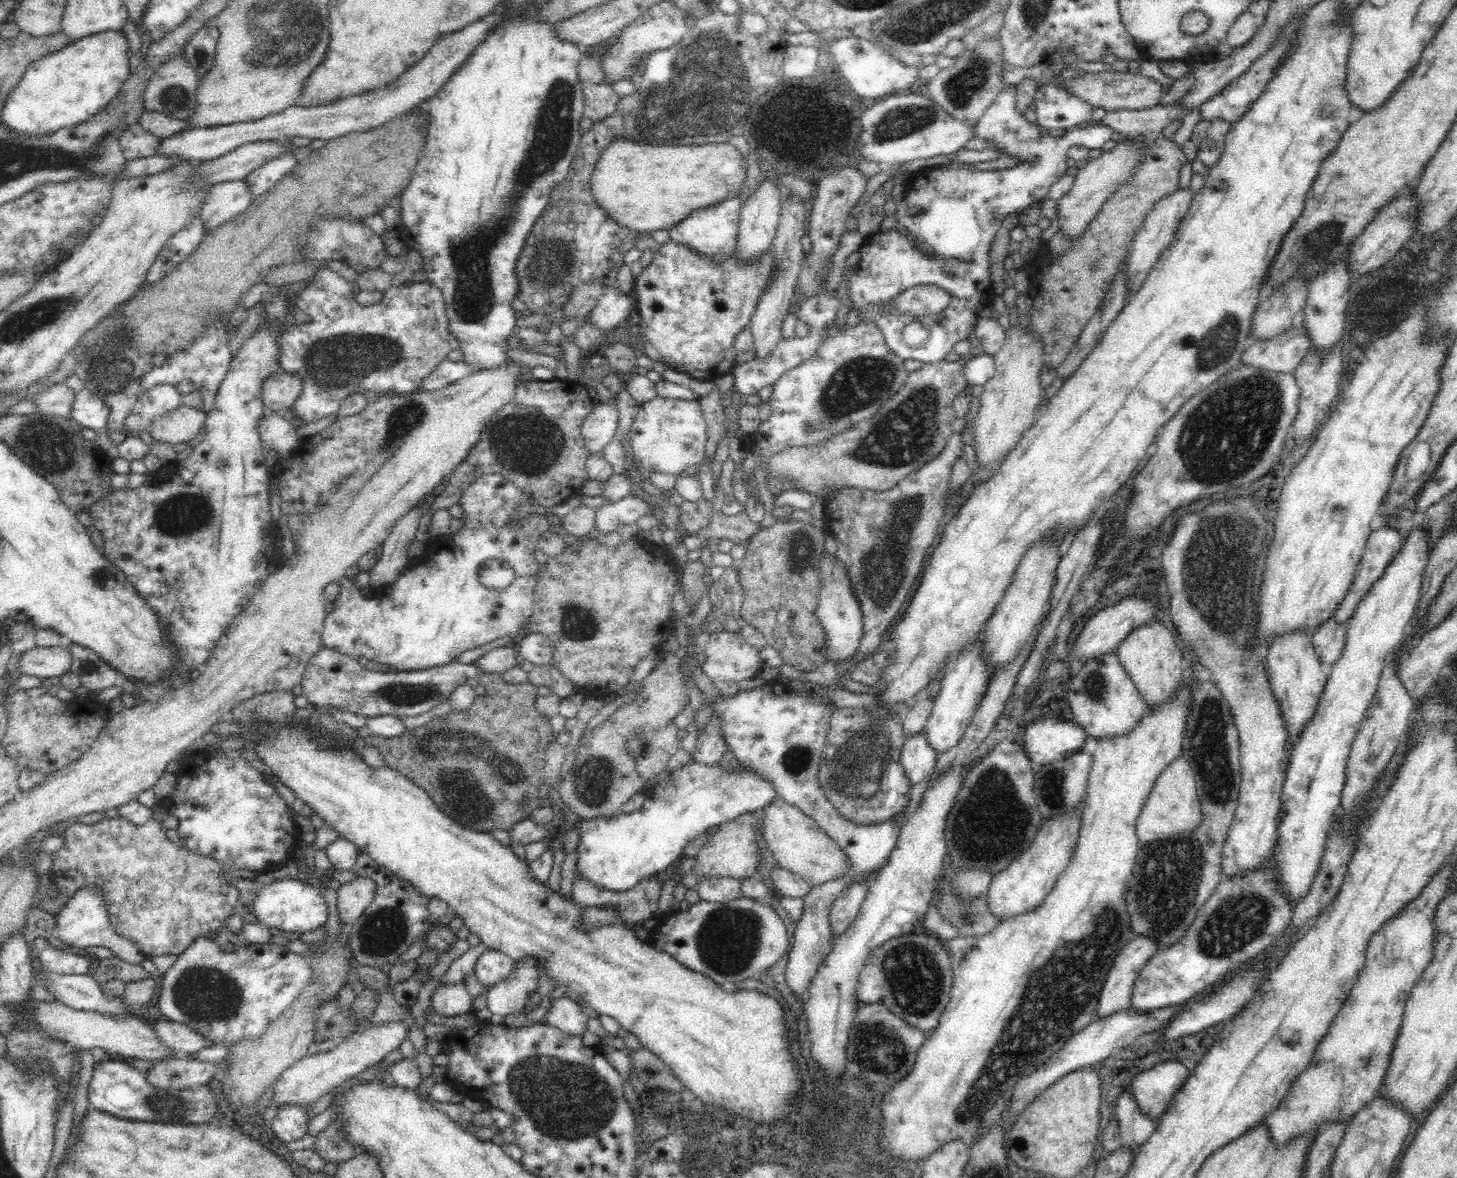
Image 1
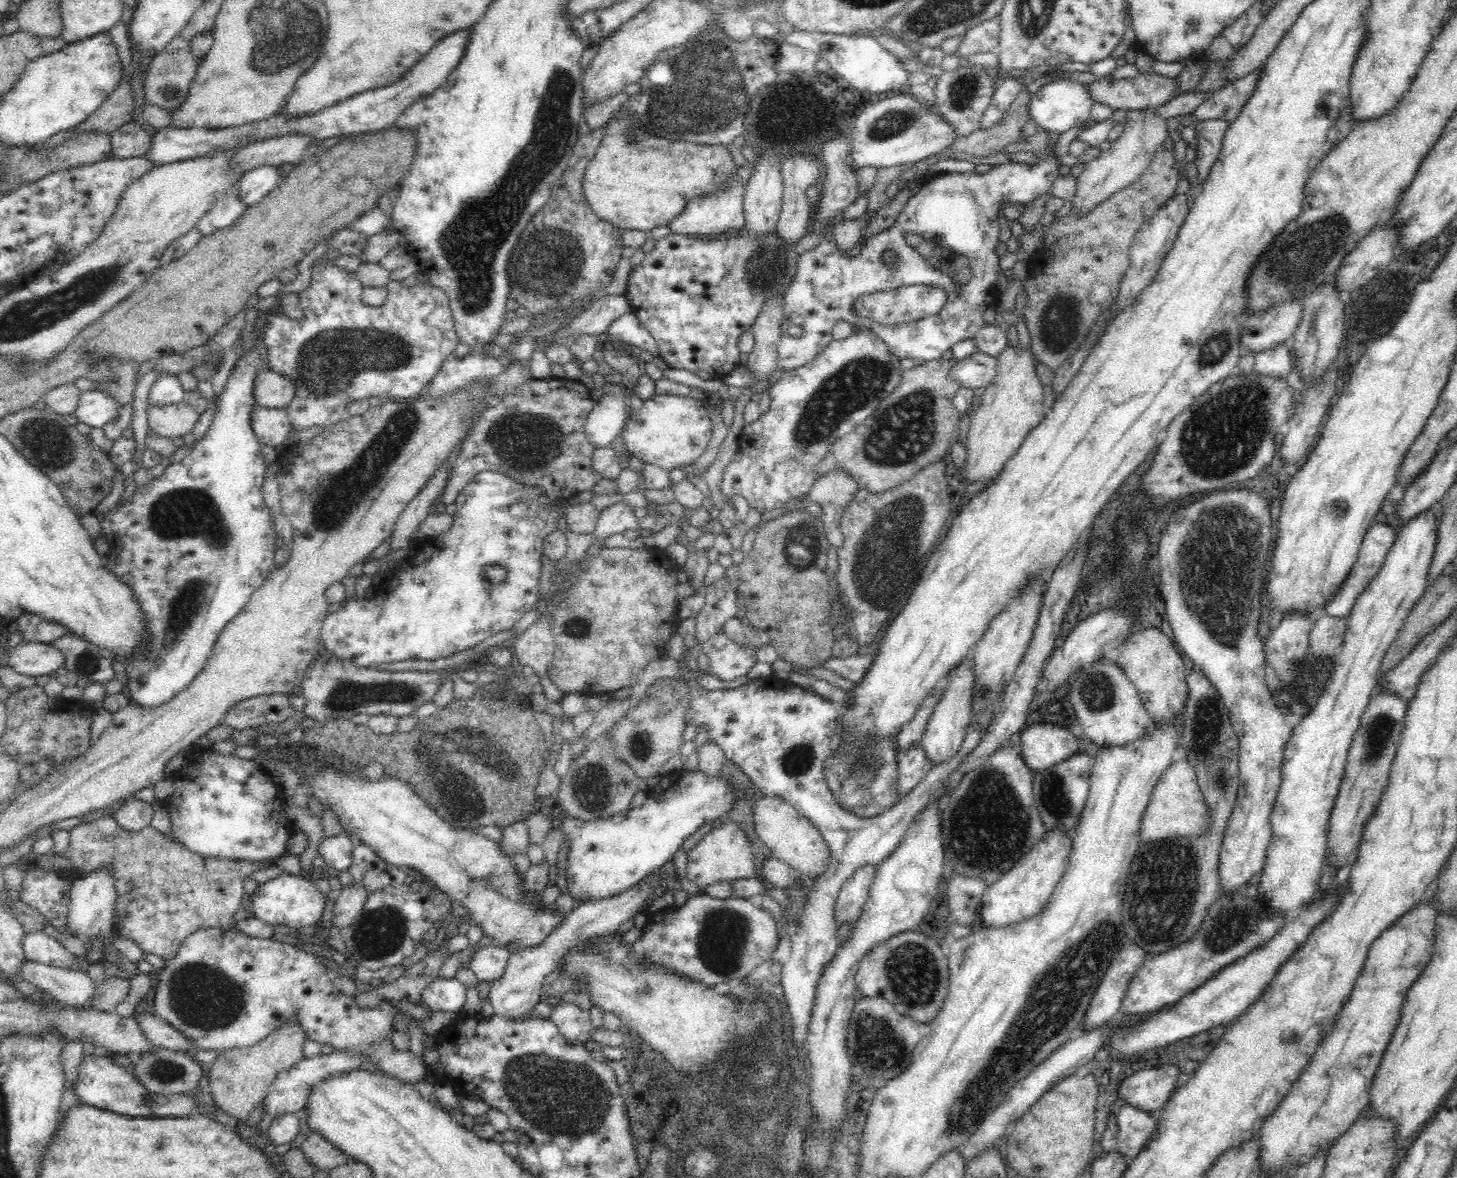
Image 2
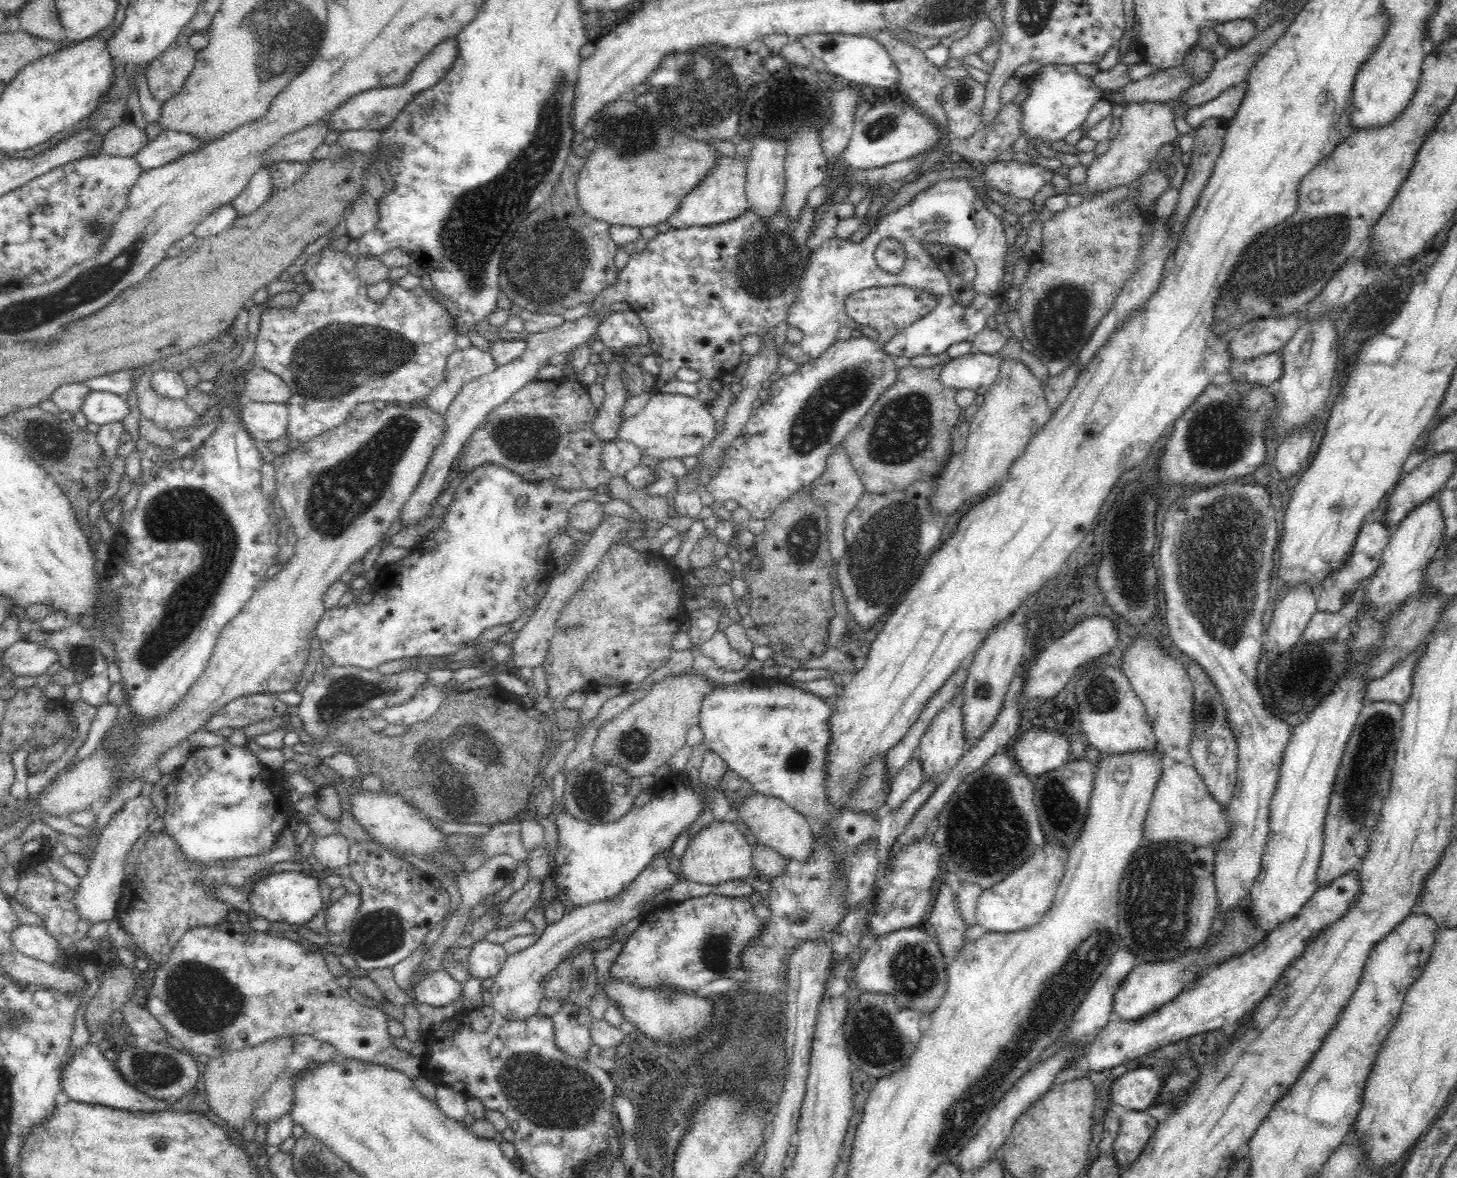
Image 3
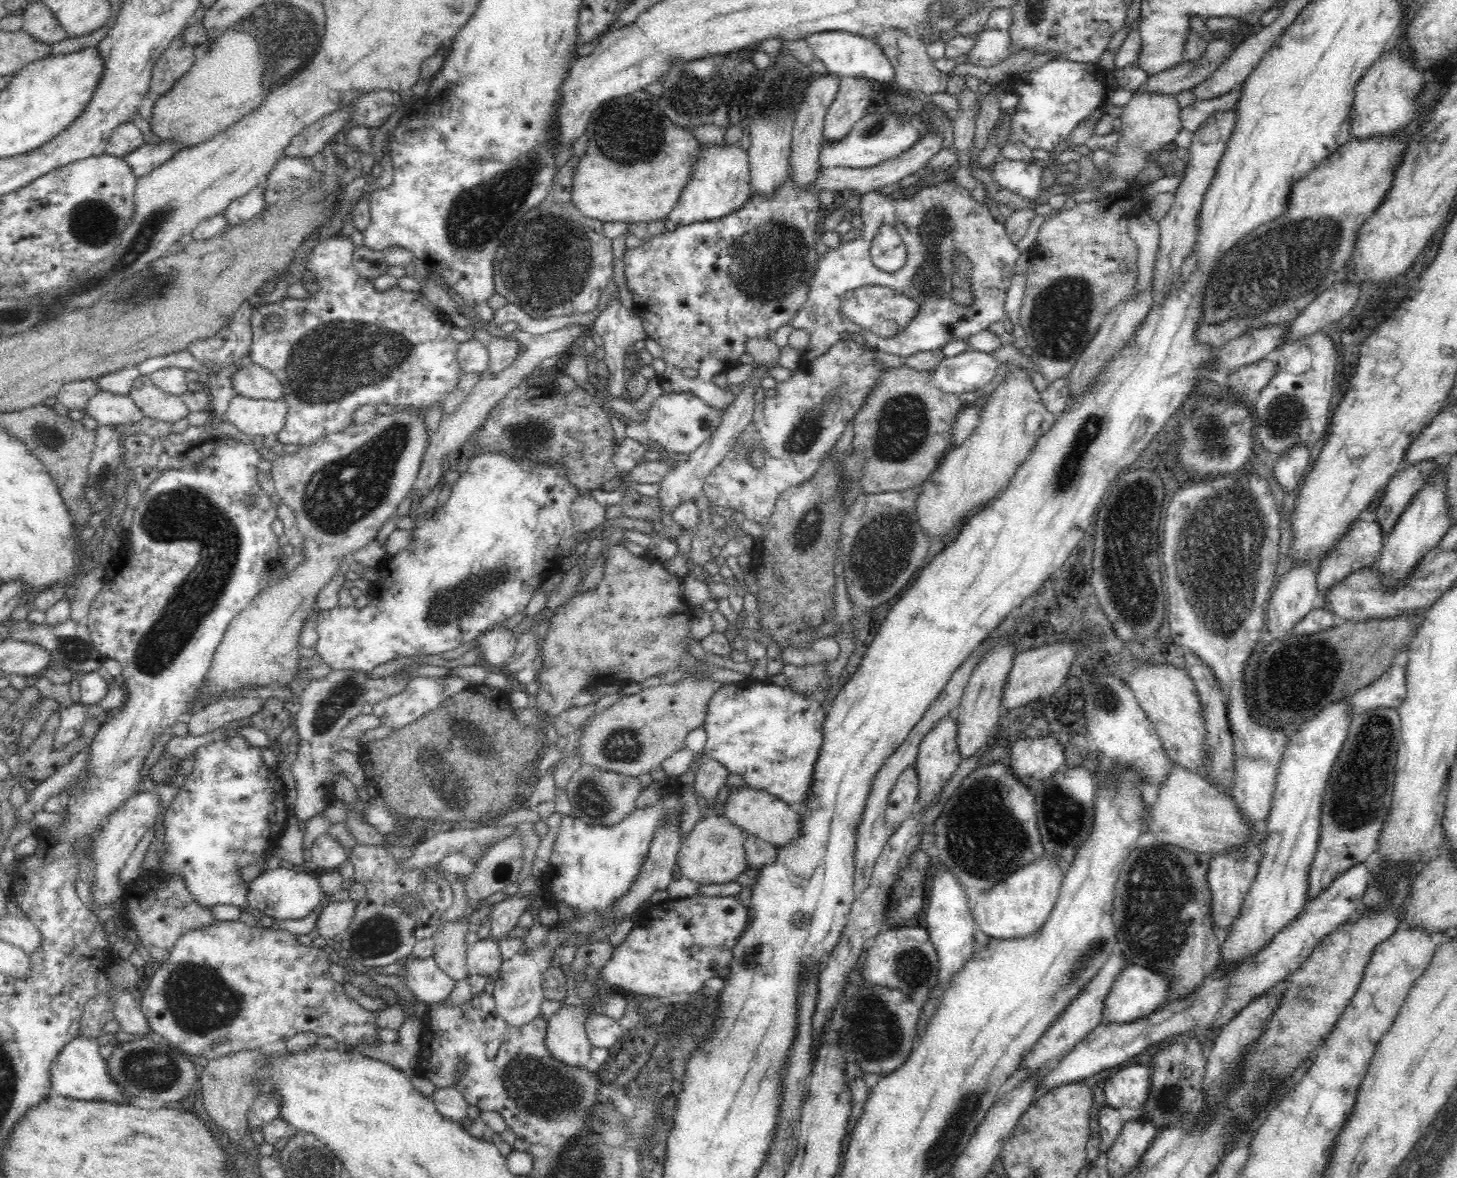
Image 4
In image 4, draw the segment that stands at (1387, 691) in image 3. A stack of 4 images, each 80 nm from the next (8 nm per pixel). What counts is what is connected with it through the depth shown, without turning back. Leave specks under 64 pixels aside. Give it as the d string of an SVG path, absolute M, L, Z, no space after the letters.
M1396 665L1386 669L1376 681L1358 689L1350 698L1350 713L1352 716L1368 712L1373 708L1392 707L1401 705L1406 696L1406 667Z

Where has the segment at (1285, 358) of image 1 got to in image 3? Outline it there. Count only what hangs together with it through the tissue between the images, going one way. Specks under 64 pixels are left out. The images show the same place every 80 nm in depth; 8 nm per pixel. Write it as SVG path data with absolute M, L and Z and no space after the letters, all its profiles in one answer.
M1271 352L1253 359L1236 362L1231 365L1229 374L1231 380L1266 388L1280 378L1282 357L1278 352Z

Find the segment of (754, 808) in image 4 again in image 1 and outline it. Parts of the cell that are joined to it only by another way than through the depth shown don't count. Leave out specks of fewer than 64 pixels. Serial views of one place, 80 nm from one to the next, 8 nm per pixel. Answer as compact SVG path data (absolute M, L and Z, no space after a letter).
M777 797L762 806L758 813L761 838L766 841L780 867L794 872L794 875L810 886L822 885L849 871L848 857L844 857L844 851L816 825L814 819L806 816L794 805Z

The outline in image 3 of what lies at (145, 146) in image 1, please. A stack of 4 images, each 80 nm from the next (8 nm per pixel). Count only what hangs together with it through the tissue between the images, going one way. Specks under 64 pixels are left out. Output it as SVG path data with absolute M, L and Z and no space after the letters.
M133 123L116 125L105 134L101 152L112 156L132 157L148 144L148 137Z

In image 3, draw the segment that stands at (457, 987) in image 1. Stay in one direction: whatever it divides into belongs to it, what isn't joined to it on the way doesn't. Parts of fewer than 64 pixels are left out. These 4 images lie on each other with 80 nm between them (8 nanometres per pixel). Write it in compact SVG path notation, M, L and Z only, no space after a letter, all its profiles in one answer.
M444 969L432 970L411 983L417 1002L433 1007L450 1005L462 992L463 984L450 976Z

